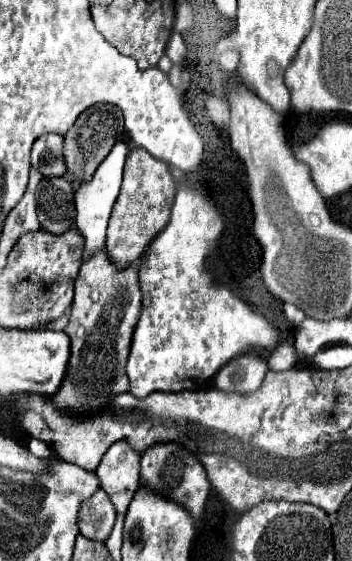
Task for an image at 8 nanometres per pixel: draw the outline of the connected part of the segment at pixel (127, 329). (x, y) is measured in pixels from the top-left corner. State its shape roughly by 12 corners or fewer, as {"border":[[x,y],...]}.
{"border":[[107,249],[75,281],[71,363],[55,405],[99,411],[129,391],[141,305]]}

